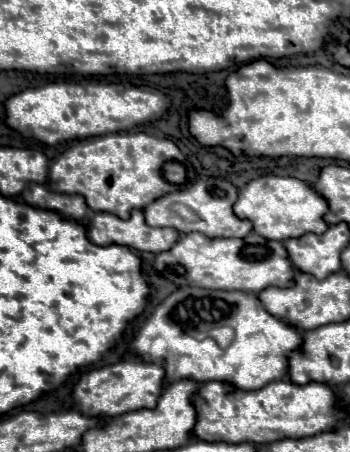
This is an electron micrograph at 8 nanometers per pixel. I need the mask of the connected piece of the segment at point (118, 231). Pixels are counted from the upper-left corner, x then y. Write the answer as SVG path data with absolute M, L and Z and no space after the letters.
M132 210L132 216L122 220L110 212L98 212L88 220L86 234L94 244L128 246L140 252L164 252L180 238L172 228L150 228L144 222L142 210Z

